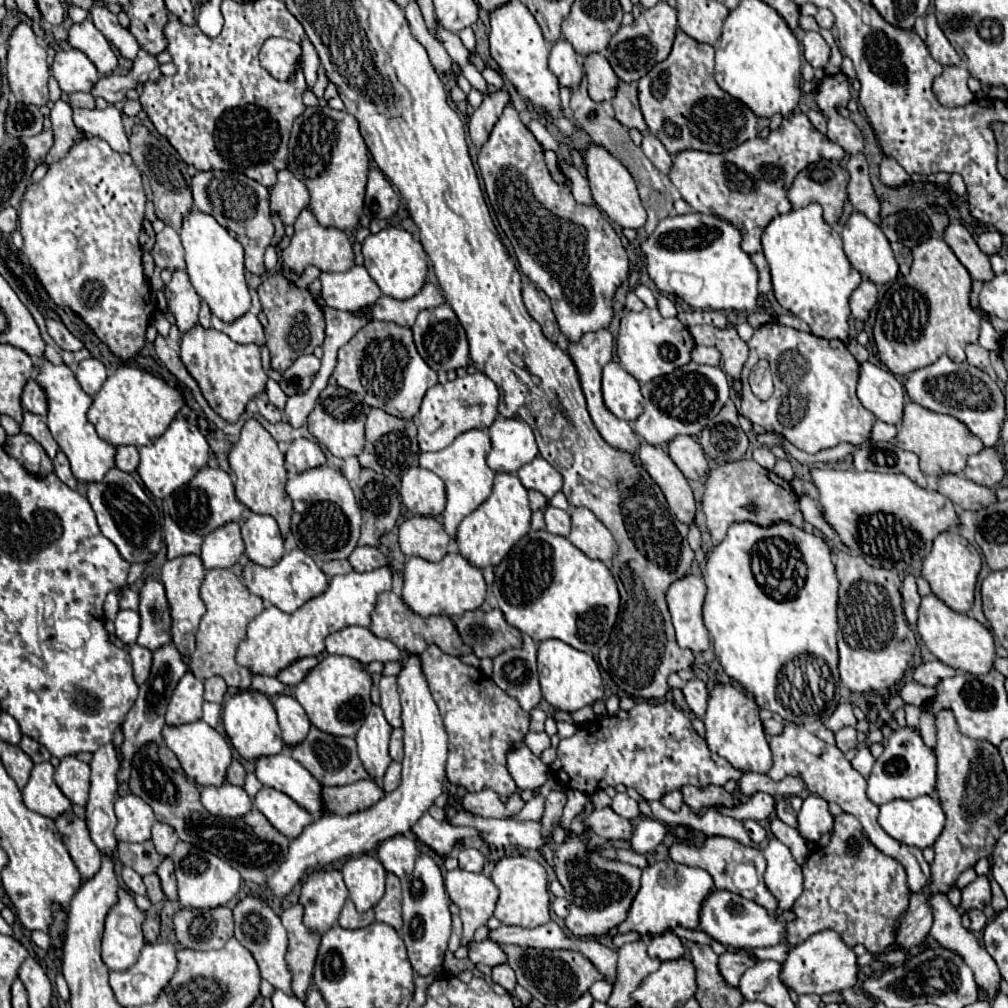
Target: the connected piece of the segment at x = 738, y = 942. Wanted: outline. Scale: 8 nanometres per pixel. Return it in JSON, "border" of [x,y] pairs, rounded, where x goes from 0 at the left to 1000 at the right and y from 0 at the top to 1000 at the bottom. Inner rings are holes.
{"border":[[[708,883],[706,889],[702,889],[694,907],[694,921],[724,940],[760,940],[780,935],[780,917],[772,909],[766,909],[760,901],[728,885]]]}

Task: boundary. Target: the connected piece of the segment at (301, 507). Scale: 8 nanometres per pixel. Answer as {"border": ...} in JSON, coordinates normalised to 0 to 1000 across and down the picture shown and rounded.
{"border":[[[321,460],[294,470],[286,476],[284,490],[292,498],[288,524],[298,546],[308,550],[315,560],[323,556],[345,554],[349,550],[357,530],[357,502],[347,486],[343,472],[335,464]]]}

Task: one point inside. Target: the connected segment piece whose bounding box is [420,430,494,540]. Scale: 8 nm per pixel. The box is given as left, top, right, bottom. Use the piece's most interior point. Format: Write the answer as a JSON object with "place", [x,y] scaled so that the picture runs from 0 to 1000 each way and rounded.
{"place":[458,462]}

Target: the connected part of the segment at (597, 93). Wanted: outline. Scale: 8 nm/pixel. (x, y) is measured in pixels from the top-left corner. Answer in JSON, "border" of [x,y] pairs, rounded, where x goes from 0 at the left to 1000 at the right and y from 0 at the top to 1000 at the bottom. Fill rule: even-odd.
{"border":[[[585,54],[579,60],[579,73],[583,79],[583,93],[587,95],[587,99],[597,101],[609,95],[613,75],[607,71],[607,65],[597,54]]]}

